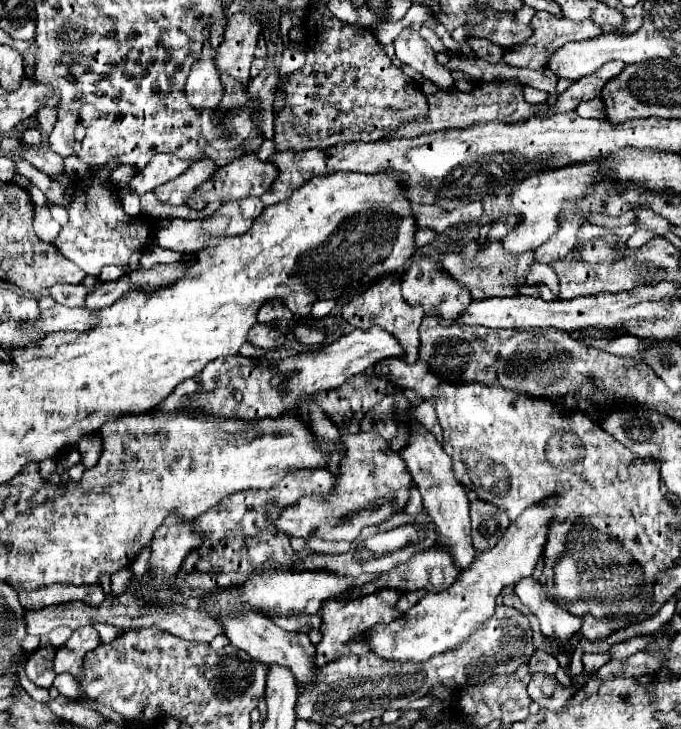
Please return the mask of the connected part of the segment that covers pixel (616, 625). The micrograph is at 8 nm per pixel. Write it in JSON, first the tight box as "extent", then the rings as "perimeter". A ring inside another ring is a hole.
{"extent":[579,615,627,639],"perimeter":[[[585,615],[579,635],[587,637],[587,639],[603,639],[611,631],[617,631],[617,629],[621,629],[625,625],[627,625],[627,621],[623,621],[623,619],[621,621],[607,621],[607,619],[595,619],[591,615]]]}

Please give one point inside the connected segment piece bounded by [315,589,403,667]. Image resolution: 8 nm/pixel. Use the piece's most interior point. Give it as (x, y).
(342, 622)

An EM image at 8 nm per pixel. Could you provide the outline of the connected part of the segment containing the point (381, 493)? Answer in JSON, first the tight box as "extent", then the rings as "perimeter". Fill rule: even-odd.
{"extent":[277,432,412,541],"perimeter":[[[375,432],[345,433],[341,437],[347,453],[341,461],[341,477],[337,479],[335,495],[329,497],[301,497],[301,501],[295,507],[287,507],[281,511],[281,517],[277,521],[277,527],[285,531],[291,537],[321,537],[321,539],[331,539],[331,541],[353,541],[363,527],[379,525],[393,517],[397,511],[403,511],[409,493],[411,493],[412,478],[407,473],[405,462],[400,455],[390,452],[386,440],[383,440]],[[381,497],[389,499],[387,503],[377,503]]]}

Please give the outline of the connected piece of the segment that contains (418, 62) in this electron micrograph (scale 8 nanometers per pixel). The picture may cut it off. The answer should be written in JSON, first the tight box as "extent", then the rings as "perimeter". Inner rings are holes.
{"extent":[395,29,455,93],"perimeter":[[[403,29],[399,37],[395,39],[395,55],[403,65],[413,67],[419,75],[429,79],[439,87],[439,91],[451,93],[455,89],[455,79],[451,77],[451,71],[437,63],[435,51],[419,37],[417,31]]]}

